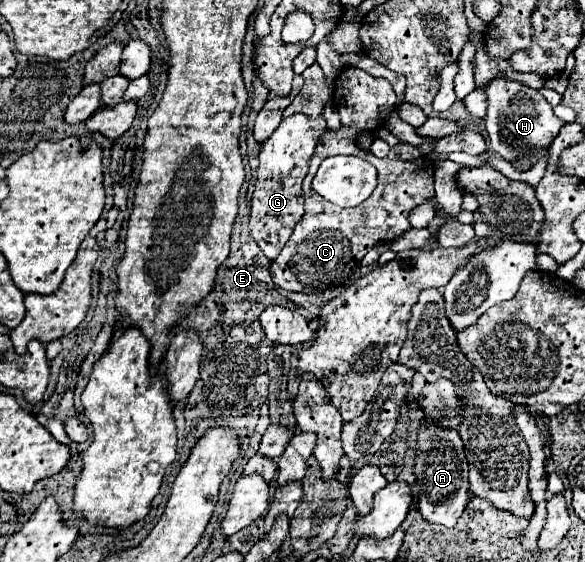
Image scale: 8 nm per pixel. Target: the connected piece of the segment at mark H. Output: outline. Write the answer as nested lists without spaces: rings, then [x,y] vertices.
[[[493,79],[485,93],[489,97],[489,109],[487,109],[487,133],[489,133],[489,147],[491,151],[497,151],[505,161],[517,161],[523,157],[539,157],[539,151],[527,151],[527,149],[541,149],[545,151],[551,141],[559,135],[559,129],[565,125],[555,113],[553,107],[545,101],[545,97],[529,87],[523,87],[517,81],[507,79]]]

